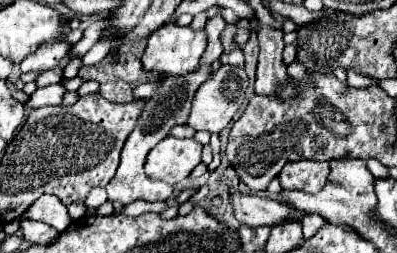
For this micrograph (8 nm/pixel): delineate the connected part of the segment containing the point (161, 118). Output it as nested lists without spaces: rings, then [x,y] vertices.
[[[204,63],[200,69],[196,69],[194,73],[188,73],[186,77],[174,77],[174,75],[168,75],[160,85],[158,89],[152,93],[150,99],[146,99],[144,103],[144,109],[136,121],[136,127],[134,131],[128,135],[126,143],[124,143],[124,149],[122,149],[122,159],[120,159],[120,167],[114,175],[114,179],[110,181],[110,185],[106,185],[106,191],[108,191],[108,199],[110,201],[120,201],[124,205],[128,203],[134,203],[138,199],[142,201],[166,201],[174,187],[168,185],[168,183],[154,183],[146,173],[144,173],[144,163],[146,163],[146,155],[150,153],[150,149],[160,143],[174,125],[186,125],[188,121],[188,115],[190,115],[190,107],[192,107],[192,99],[194,99],[194,93],[198,91],[198,87],[210,77],[210,71],[212,71],[212,65],[210,63]]]

